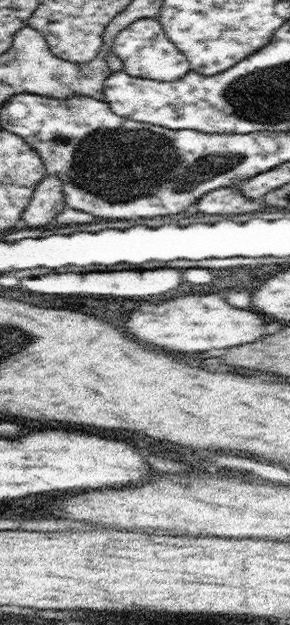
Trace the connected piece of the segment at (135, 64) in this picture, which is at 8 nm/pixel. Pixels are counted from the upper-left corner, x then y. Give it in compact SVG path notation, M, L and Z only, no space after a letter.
M141 18L123 28L112 43L112 51L124 61L122 70L130 76L159 81L174 81L188 73L190 63L183 52L166 37L159 20L155 18Z

